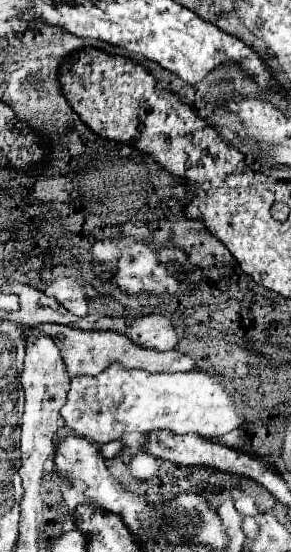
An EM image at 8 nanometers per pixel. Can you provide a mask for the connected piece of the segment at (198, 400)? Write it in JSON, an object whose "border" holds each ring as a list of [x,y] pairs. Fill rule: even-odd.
{"border":[[[111,365],[95,377],[71,379],[61,417],[77,435],[99,445],[121,439],[125,433],[149,433],[155,429],[169,429],[177,435],[197,433],[209,439],[213,435],[225,435],[245,423],[239,407],[229,399],[219,377],[205,375],[197,369],[187,373],[151,375],[141,369],[121,369],[121,365]]]}

